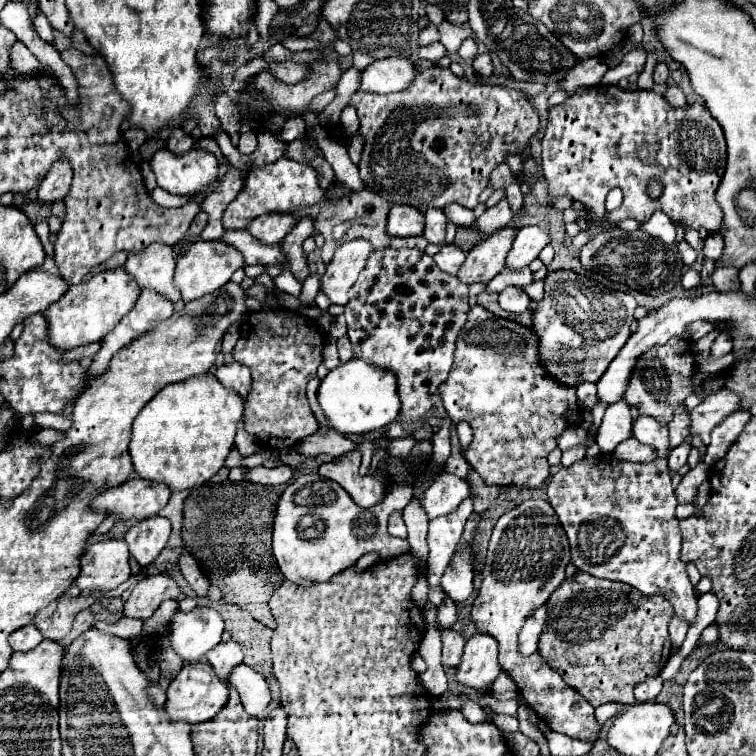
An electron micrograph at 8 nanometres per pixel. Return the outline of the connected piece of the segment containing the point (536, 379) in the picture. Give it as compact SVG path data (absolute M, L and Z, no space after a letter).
M476 305L468 311L468 321L464 323L458 339L456 339L456 351L454 351L454 363L452 363L452 369L446 377L446 381L440 385L440 397L442 397L442 403L444 403L444 409L448 411L450 419L454 423L458 421L466 421L470 423L472 431L474 431L474 439L470 443L468 449L462 449L462 457L472 465L472 469L484 479L486 485L498 485L498 487L504 487L508 483L516 483L516 487L540 487L548 477L550 477L550 463L548 463L548 453L556 447L556 437L570 425L576 425L580 421L580 407L578 407L578 399L576 399L576 389L574 387L564 387L562 383L556 383L554 379L546 377L544 375L544 369L540 367L540 363L536 363L536 355L538 355L538 347L536 347L536 335L532 335L532 329L528 327L522 327L514 321L508 321L508 319L502 319L502 317L496 317L494 313L490 313L488 309Z

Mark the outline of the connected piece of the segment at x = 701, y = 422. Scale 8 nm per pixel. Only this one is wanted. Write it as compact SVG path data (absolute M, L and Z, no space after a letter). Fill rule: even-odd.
M726 389L710 393L708 397L702 399L702 403L696 409L692 409L692 413L690 413L690 417L692 417L690 433L700 435L704 445L708 447L710 433L716 427L716 423L720 423L726 415L730 415L738 409L740 409L740 397L736 393L726 391Z

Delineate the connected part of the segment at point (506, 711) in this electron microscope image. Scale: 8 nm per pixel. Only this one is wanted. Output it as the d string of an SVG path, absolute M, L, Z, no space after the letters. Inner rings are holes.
M486 693L486 701L488 705L492 707L494 713L502 713L502 715L510 715L510 717L518 717L518 701L506 701L506 703L500 703L498 699L492 699L490 693Z

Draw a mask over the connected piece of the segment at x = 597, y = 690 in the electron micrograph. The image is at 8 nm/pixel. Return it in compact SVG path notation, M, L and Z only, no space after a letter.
M578 571L572 579L566 579L548 599L548 619L542 627L538 641L538 653L542 659L562 675L562 679L576 689L594 707L602 703L634 703L632 689L638 681L658 675L672 655L672 643L668 637L668 621L674 615L672 605L662 595L644 595L626 583L608 579L596 579Z

